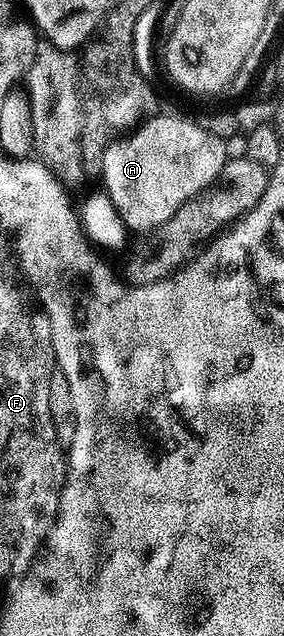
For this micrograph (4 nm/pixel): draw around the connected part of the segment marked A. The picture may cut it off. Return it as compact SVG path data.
M156 115L153 119L145 118L131 133L108 144L104 151L102 187L108 192L110 201L118 209L120 220L129 232L150 233L161 227L170 221L170 217L174 217L174 213L178 213L178 209L182 209L186 201L219 180L222 169L230 158L228 147L220 140L221 136L217 132L196 123L191 123L180 115Z

